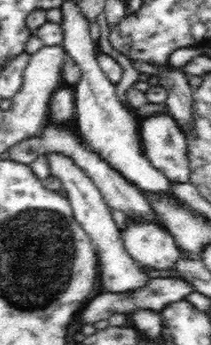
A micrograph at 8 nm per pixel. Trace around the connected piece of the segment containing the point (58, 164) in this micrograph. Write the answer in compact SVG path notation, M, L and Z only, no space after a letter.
M44 153L43 155L49 162L51 176L61 180L62 187L67 191L67 198L72 206L74 219L77 219L82 230L87 233L87 236L95 245L103 286L111 293L127 293L127 291L143 288L150 277L127 254L121 231L113 221L112 213L109 212L108 205L93 180L85 175L85 172L72 160L72 157L67 157L64 153Z

